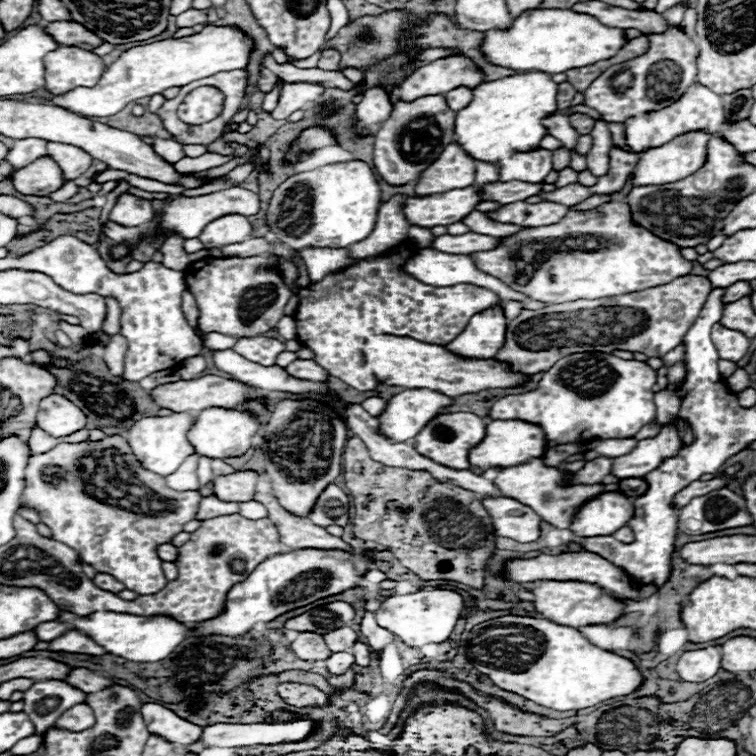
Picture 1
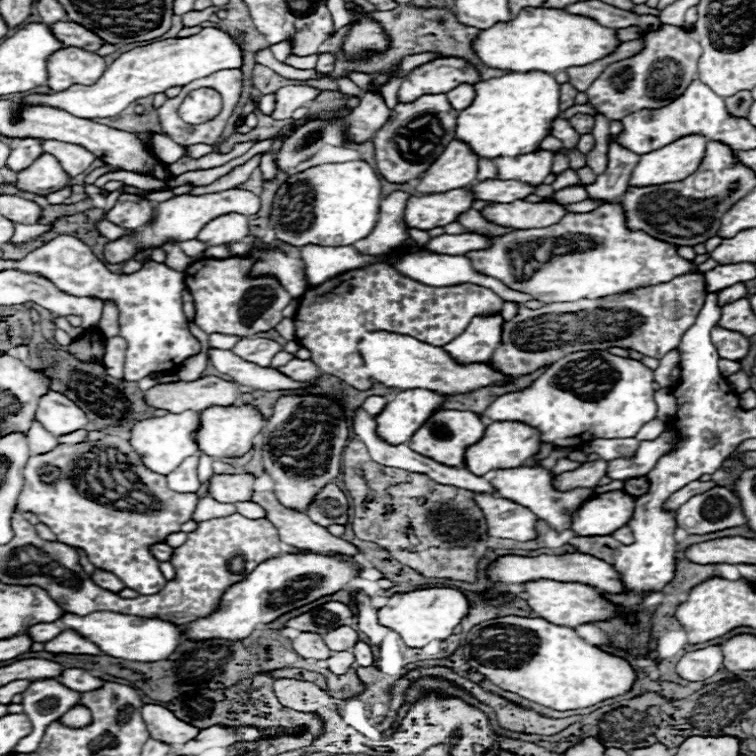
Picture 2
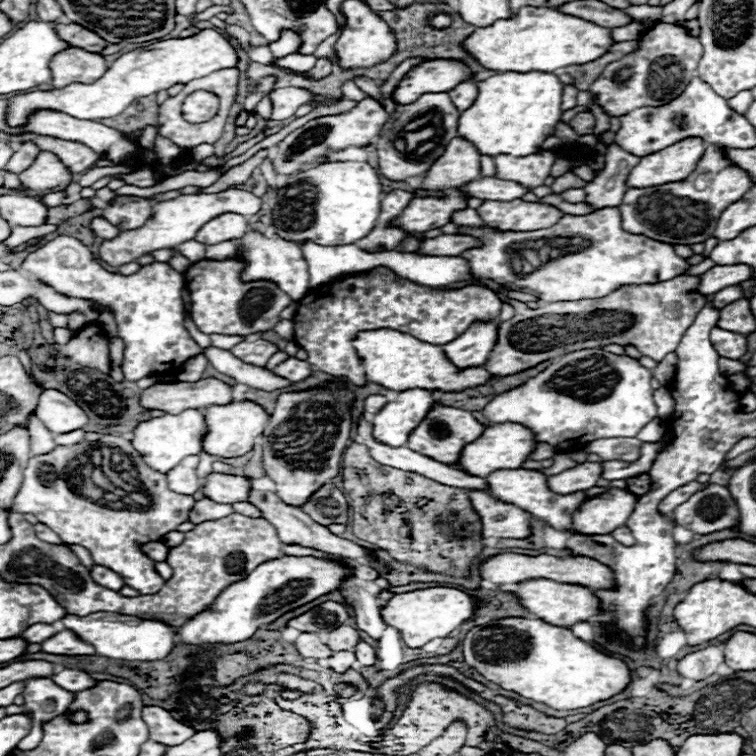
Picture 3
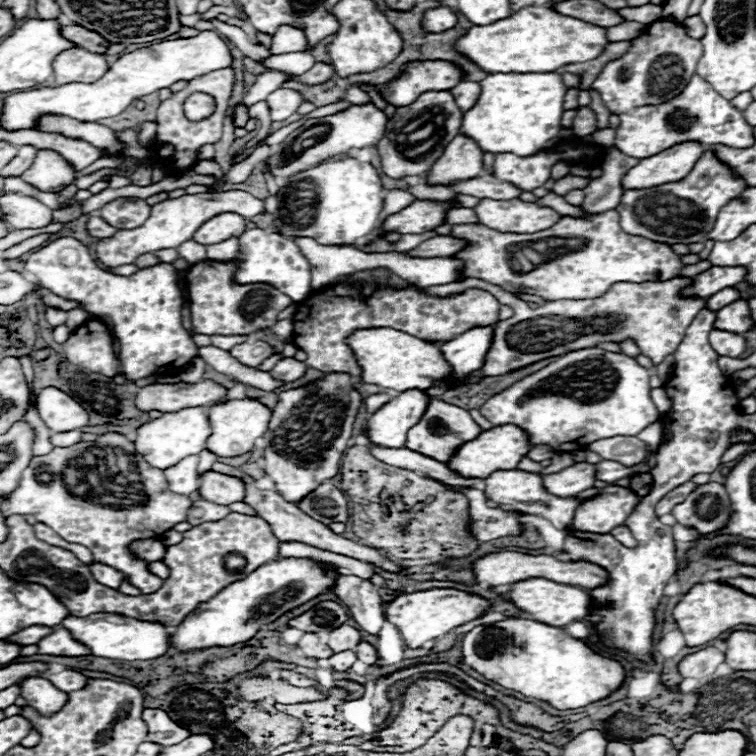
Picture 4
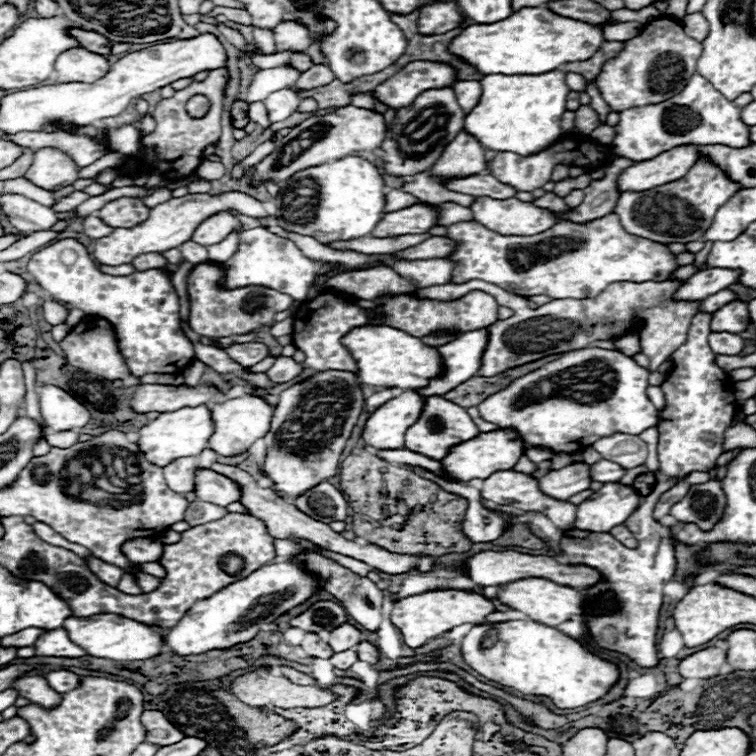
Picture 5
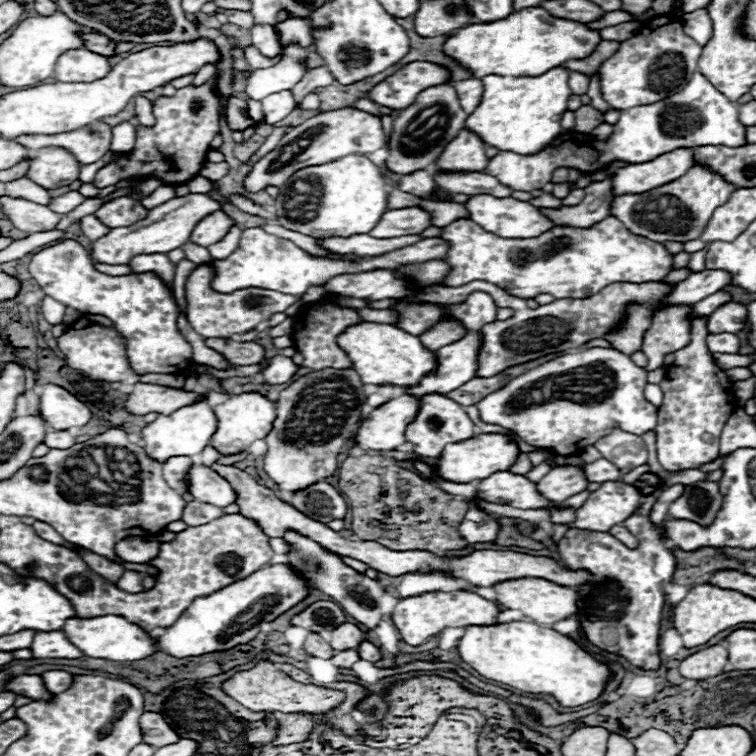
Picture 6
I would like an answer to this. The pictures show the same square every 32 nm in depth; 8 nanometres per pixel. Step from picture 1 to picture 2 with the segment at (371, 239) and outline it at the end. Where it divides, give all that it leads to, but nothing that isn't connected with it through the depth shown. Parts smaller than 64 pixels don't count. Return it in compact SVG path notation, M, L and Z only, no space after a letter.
M392 192L382 200L376 230L366 240L354 244L356 252L370 256L392 252L409 238L408 228L403 221L407 200L408 196L404 192Z

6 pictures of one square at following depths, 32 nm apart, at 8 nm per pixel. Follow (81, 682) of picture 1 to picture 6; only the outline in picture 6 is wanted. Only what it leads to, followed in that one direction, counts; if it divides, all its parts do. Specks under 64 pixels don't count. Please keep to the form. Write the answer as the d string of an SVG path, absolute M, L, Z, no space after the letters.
M52 670L52 672L44 672L42 674L44 678L44 684L50 692L54 694L60 694L60 692L66 692L68 688L72 688L74 684L74 674L70 672L64 672L64 670Z

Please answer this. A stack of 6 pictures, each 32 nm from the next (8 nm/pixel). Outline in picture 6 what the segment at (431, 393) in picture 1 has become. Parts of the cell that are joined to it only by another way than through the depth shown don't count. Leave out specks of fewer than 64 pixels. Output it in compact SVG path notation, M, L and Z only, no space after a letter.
M402 394L372 410L362 422L356 442L362 450L394 450L404 444L404 432L420 410L420 398Z

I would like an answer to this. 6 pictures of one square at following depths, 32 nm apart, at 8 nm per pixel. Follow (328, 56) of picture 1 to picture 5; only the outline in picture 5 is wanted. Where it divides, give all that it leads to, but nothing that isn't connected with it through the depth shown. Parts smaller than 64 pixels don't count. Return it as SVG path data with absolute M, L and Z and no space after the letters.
M314 64L310 70L300 74L300 78L296 82L296 86L298 86L296 92L310 90L310 88L316 88L316 86L324 86L324 84L330 84L332 80L334 80L334 74L326 64Z

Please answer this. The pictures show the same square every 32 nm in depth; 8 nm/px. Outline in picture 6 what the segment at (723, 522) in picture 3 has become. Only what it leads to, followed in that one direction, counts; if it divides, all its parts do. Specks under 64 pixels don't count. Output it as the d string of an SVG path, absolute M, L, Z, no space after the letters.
M696 482L686 486L686 492L670 504L668 514L678 520L690 520L700 526L710 526L722 508L718 482Z

